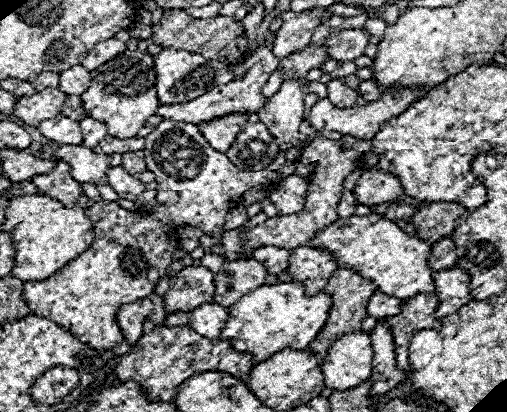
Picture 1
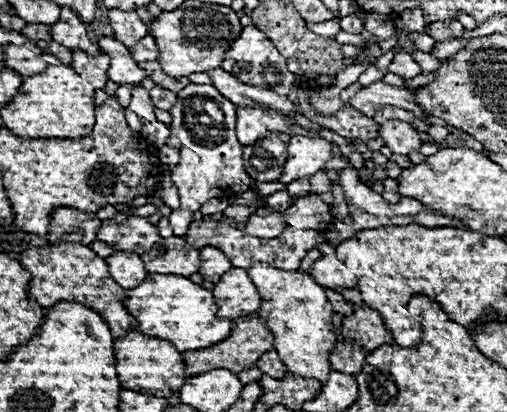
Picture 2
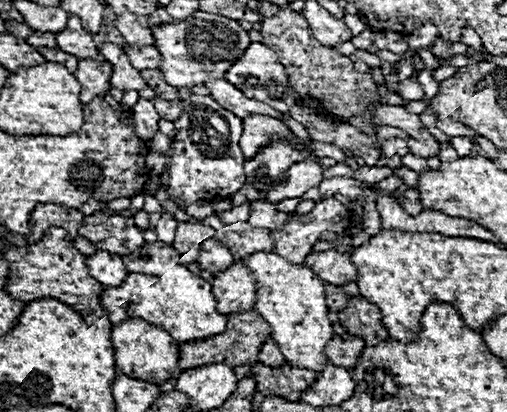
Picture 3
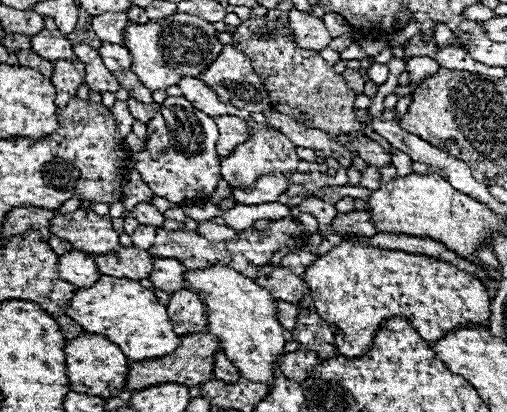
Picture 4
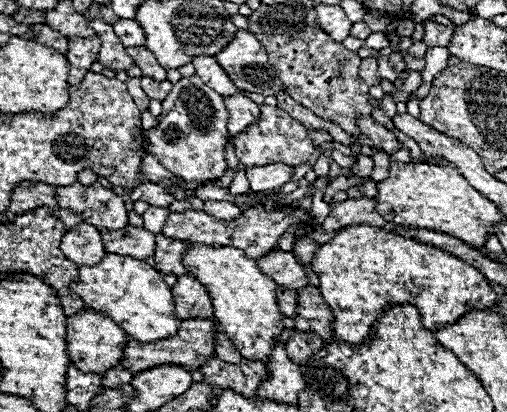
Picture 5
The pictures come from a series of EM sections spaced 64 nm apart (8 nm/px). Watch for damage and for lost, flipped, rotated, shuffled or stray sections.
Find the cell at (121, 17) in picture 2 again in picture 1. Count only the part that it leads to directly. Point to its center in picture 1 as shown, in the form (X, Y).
(63, 129)

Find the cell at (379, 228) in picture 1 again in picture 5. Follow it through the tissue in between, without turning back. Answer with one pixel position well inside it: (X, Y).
(245, 303)

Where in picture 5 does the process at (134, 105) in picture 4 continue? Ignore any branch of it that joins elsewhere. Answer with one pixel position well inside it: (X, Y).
(158, 91)

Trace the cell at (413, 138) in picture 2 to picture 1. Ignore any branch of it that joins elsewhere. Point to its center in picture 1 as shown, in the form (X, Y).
(345, 46)

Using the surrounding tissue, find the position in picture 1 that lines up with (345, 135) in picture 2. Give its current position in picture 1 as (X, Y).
(297, 79)

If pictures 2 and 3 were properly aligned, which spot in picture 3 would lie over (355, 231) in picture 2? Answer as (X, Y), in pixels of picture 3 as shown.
(377, 237)

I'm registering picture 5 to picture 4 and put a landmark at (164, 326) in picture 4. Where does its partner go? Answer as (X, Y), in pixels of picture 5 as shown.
(171, 307)

